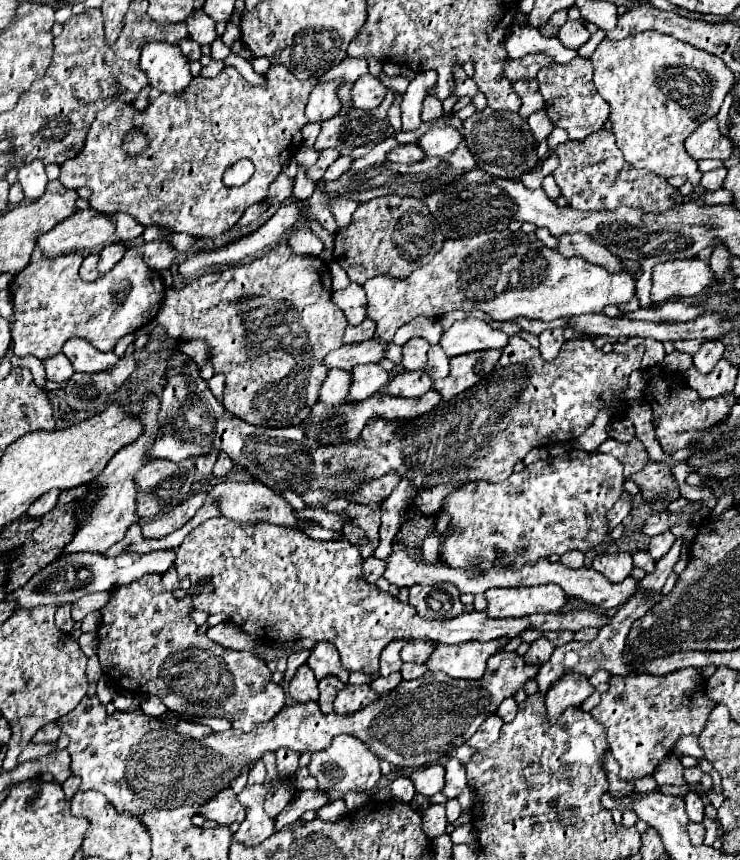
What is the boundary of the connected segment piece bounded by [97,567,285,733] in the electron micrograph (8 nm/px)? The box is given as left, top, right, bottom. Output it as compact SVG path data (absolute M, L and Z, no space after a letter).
M175 567L159 575L143 575L129 585L117 587L111 593L109 603L101 609L99 625L99 649L103 671L115 681L117 687L137 691L143 695L159 697L167 709L193 717L223 717L231 721L233 729L249 733L255 725L273 719L281 705L285 705L283 687L271 681L271 671L253 651L231 651L211 641L207 635L199 635L199 625L191 619L193 595L177 599L175 589L189 589L191 579L179 579Z

